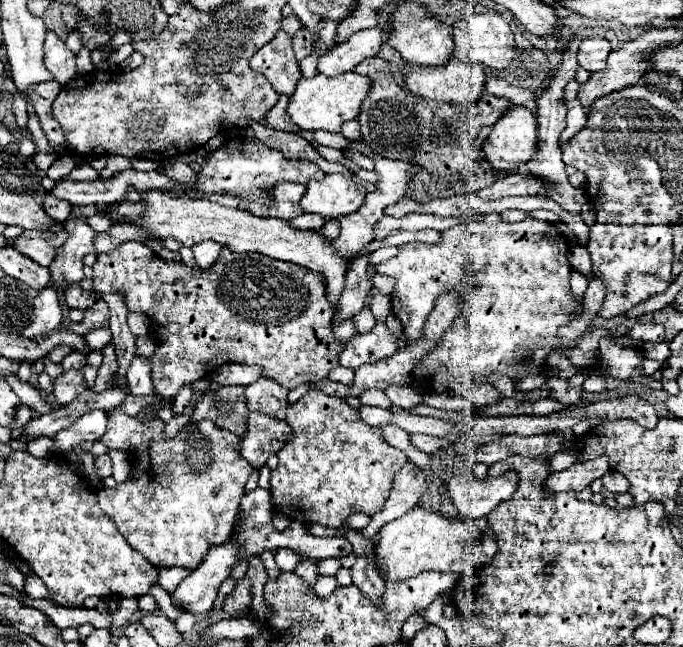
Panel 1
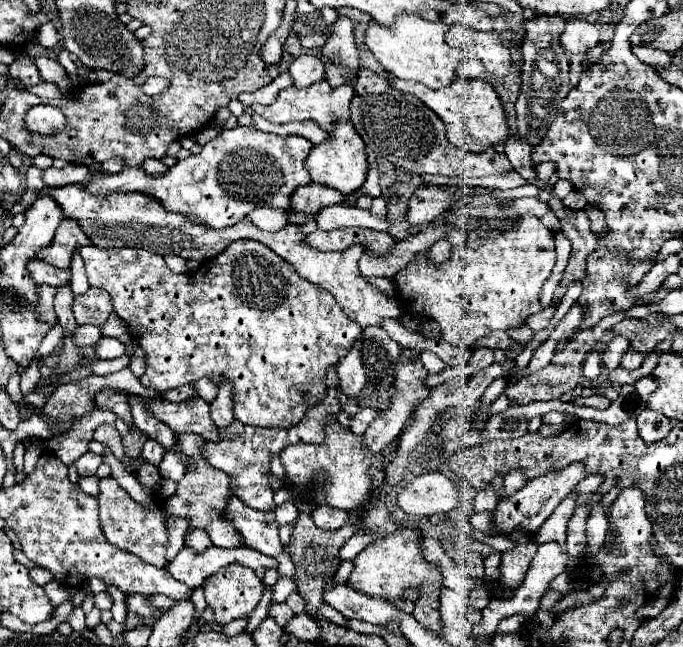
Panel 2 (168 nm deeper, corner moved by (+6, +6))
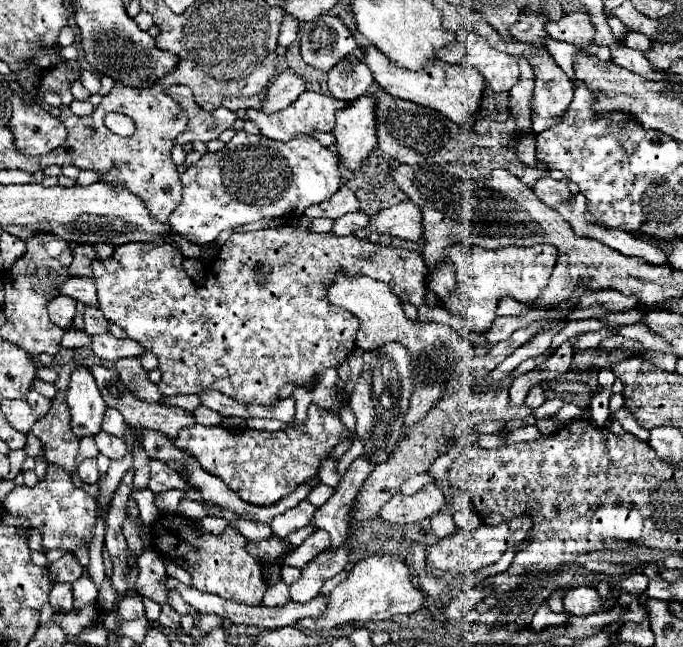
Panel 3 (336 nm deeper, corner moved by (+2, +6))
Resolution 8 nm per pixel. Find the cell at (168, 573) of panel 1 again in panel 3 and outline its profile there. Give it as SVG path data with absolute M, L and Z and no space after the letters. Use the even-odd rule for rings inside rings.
M317 530L315 534L311 534L293 554L289 554L285 558L287 566L295 566L295 568L302 569L308 564L318 553L323 552L329 548L329 538L325 530Z

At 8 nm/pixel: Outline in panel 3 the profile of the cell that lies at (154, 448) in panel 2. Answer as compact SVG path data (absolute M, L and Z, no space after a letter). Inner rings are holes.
M151 460L151 480L149 480L149 490L151 492L165 492L165 490L185 490L187 498L197 500L197 492L191 488L189 482L185 482L183 478L179 478L177 474L173 474L173 470L169 470L163 462L159 460Z

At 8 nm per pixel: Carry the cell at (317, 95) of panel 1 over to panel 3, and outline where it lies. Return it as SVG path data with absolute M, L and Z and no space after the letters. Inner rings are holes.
M303 92L293 104L289 104L287 108L271 114L271 116L259 114L259 110L247 110L247 118L259 126L259 132L265 138L289 142L291 138L295 138L299 134L311 136L313 132L331 132L335 128L335 112L341 110L343 106L345 106L345 102L341 102L333 96L323 96L317 92Z

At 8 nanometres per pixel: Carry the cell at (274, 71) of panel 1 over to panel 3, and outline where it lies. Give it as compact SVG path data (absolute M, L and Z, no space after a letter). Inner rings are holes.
M285 14L283 24L281 24L281 32L279 32L279 44L287 48L297 38L297 32L299 32L299 22L295 22L295 18L291 18L289 14Z

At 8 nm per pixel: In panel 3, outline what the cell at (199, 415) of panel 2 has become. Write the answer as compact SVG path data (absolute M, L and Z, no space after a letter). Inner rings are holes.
M91 366L89 372L93 374L93 378L97 380L97 386L99 386L99 392L103 396L103 400L107 402L107 406L119 410L125 418L125 422L133 428L139 428L139 430L145 430L145 428L153 428L153 430L161 430L163 434L169 436L169 440L175 440L175 434L183 428L183 426L191 426L195 424L195 418L193 414L187 414L183 412L181 408L177 406L163 406L163 404L149 404L149 402L141 402L137 400L129 390L127 386L119 380L119 376L109 370L109 368L103 368L103 366Z

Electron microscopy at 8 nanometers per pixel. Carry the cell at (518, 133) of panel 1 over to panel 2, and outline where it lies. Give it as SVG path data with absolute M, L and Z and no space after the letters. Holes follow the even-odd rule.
M389 74L391 86L395 86L401 92L415 94L419 100L423 100L447 126L447 140L457 144L463 150L469 152L485 152L487 148L493 148L497 144L503 144L509 138L509 120L503 108L503 102L495 88L485 82L483 78L457 78L451 86L443 90L427 90L427 86L419 82L407 82L399 80Z

